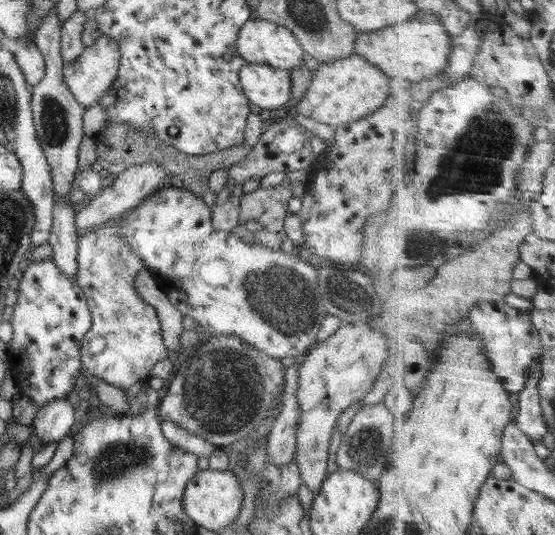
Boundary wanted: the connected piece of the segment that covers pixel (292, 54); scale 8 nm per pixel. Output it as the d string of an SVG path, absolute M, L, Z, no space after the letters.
M248 19L238 32L236 51L246 62L265 64L272 68L292 70L304 63L306 53L290 29L262 19Z

